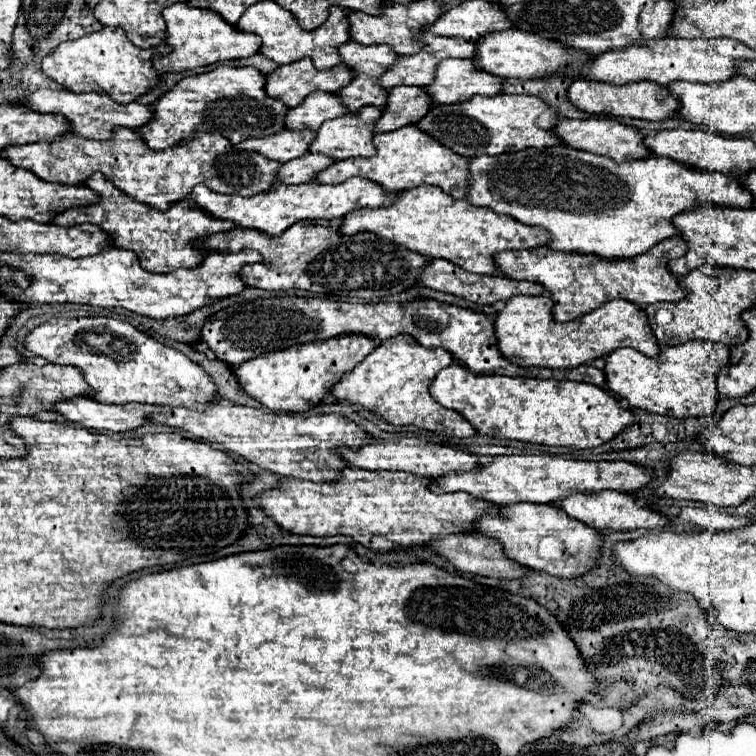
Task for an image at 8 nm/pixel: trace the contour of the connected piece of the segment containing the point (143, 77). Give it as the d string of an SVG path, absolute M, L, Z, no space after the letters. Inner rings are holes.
M103 27L101 31L85 35L77 41L61 43L51 55L43 59L43 73L73 93L103 91L113 101L127 105L157 87L159 71L153 67L153 55L169 55L169 53L171 53L169 45L155 47L155 53L153 49L137 49L127 39L123 29Z

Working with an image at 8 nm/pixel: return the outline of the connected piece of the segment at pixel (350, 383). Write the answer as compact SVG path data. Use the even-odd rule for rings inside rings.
M399 335L399 337L387 339L379 347L375 347L375 351L369 353L351 373L347 373L331 389L331 393L335 399L345 399L345 401L363 405L367 411L381 415L391 425L417 425L417 427L423 427L423 429L429 429L433 433L447 435L447 437L473 437L477 433L475 427L465 417L461 417L457 411L445 409L443 405L439 405L429 393L429 385L435 379L435 375L451 363L453 363L453 355L449 351L423 349L423 345L419 345L415 339L411 339L411 335Z

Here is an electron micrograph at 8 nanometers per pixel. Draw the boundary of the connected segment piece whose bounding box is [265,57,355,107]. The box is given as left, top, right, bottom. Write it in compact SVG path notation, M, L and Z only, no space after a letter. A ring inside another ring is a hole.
M305 57L269 73L265 91L281 99L287 107L297 107L311 91L337 93L347 87L353 77L355 73L351 73L347 65L337 65L331 71L317 71L313 61Z

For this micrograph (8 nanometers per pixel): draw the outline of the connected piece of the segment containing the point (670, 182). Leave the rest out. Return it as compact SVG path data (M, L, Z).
M573 147L551 149L523 149L517 153L503 153L499 157L481 155L471 159L469 165L469 193L467 201L479 207L489 207L499 215L511 215L525 225L545 227L551 235L549 247L557 251L593 253L603 259L627 259L647 253L661 239L679 235L673 217L697 207L739 207L751 209L753 199L743 191L739 179L715 171L701 171L667 157L649 157L637 161L617 163L613 159L579 151Z

